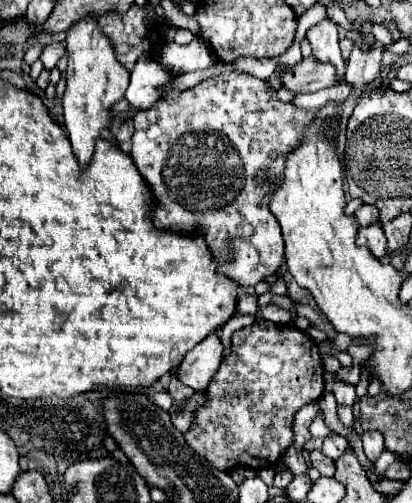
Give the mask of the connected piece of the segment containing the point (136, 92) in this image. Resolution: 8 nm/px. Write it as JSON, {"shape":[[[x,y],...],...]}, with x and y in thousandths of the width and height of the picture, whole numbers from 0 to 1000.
{"shape":[[[340,111],[316,143],[316,171],[306,179],[306,199],[330,219],[359,219],[388,195],[388,175],[408,167],[422,151],[398,139],[374,115]]]}

